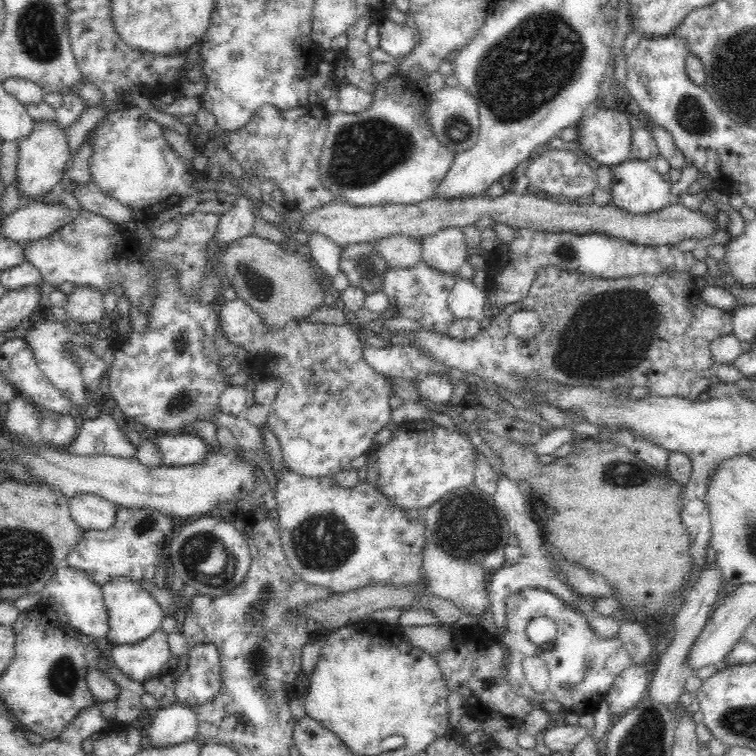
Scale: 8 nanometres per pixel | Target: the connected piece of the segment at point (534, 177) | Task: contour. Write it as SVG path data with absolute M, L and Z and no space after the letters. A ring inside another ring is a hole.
M545 148L538 156L532 156L526 176L530 179L530 184L541 191L574 200L592 194L597 185L596 173L588 164L572 152L557 149Z

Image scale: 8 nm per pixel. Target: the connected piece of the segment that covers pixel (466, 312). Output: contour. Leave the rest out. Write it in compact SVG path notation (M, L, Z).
M459 278L448 296L448 304L455 319L481 321L486 304L485 290L477 288L470 279Z

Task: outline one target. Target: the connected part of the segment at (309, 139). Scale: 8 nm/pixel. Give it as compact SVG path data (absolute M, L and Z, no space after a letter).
M263 104L250 122L236 130L227 131L224 147L228 154L245 170L247 176L255 177L257 183L270 180L272 184L278 186L284 195L285 202L292 204L290 208L296 208L296 216L299 212L308 214L315 208L334 200L319 179L318 164L327 128L328 117L323 105L312 104L311 106L296 107L283 111L272 104Z

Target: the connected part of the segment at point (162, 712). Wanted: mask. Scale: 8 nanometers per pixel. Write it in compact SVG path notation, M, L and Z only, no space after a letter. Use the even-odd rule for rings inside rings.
M178 702L164 708L158 707L151 714L147 736L152 747L170 748L195 740L199 724L196 713L189 706Z

